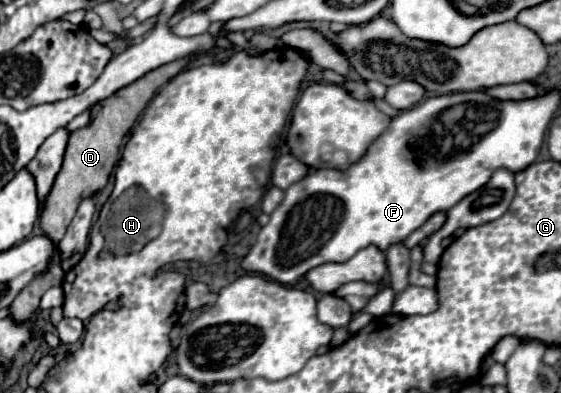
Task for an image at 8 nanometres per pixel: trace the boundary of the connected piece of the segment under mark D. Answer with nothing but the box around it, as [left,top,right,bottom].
[39,58,189,246]

